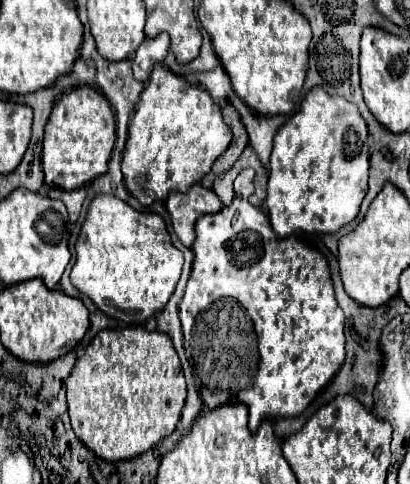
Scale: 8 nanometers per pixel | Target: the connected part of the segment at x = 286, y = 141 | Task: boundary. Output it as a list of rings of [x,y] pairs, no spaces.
[[[319,86],[311,88],[301,110],[279,128],[273,140],[265,200],[271,228],[279,238],[295,232],[337,232],[357,216],[367,178],[367,126],[357,106],[341,96],[329,96]]]

